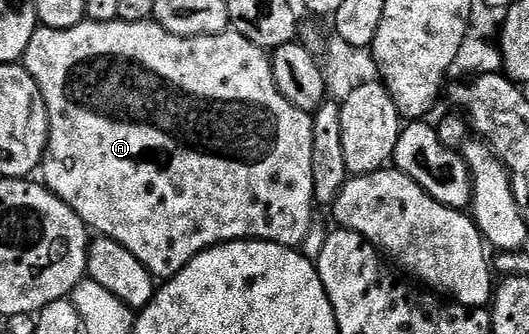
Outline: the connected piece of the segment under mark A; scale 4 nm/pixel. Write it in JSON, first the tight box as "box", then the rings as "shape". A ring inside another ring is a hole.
{"box":[22,19,317,279],"shape":[[[87,19],[80,22],[79,25],[70,27],[69,29],[45,29],[37,28],[36,34],[30,39],[30,43],[26,47],[22,58],[24,68],[30,71],[30,75],[38,83],[38,87],[42,91],[42,99],[46,105],[48,112],[48,142],[44,151],[42,160],[42,178],[43,184],[58,199],[62,199],[62,203],[66,203],[75,211],[89,230],[95,231],[101,237],[109,237],[118,243],[122,243],[122,247],[126,247],[126,251],[130,251],[134,255],[134,259],[138,259],[138,263],[142,263],[148,272],[156,279],[167,279],[173,277],[179,269],[186,267],[186,263],[196,257],[204,249],[210,249],[213,245],[223,245],[225,241],[272,241],[276,245],[286,245],[289,247],[303,246],[304,236],[308,233],[308,228],[312,225],[312,209],[314,210],[315,185],[317,178],[312,177],[312,121],[307,112],[298,107],[294,107],[282,94],[278,91],[278,87],[272,78],[272,63],[267,52],[263,53],[259,49],[257,42],[250,37],[243,37],[242,34],[235,31],[225,31],[223,33],[210,33],[201,37],[183,37],[182,35],[174,35],[170,31],[166,31],[161,25],[157,25],[152,19],[115,19],[108,22],[89,21]]]}

